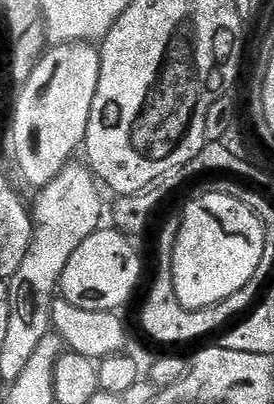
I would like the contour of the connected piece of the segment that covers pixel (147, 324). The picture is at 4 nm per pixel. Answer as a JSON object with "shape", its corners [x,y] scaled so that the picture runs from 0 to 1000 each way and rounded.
{"shape":[[[631,540],[631,545],[602,550],[599,567],[584,574],[584,597],[569,604],[569,624],[584,631],[569,644],[569,686],[555,693],[555,715],[544,718],[540,735],[526,743],[526,765],[511,772],[511,802],[526,809],[529,827],[558,832],[584,851],[686,851],[697,842],[730,842],[741,832],[766,829],[770,822],[799,824],[836,797],[858,795],[880,777],[901,775],[938,740],[938,705],[916,700],[883,718],[869,718],[869,728],[763,762],[704,767],[657,755],[628,696],[628,611],[642,597],[642,572],[653,567],[653,542]]]}

